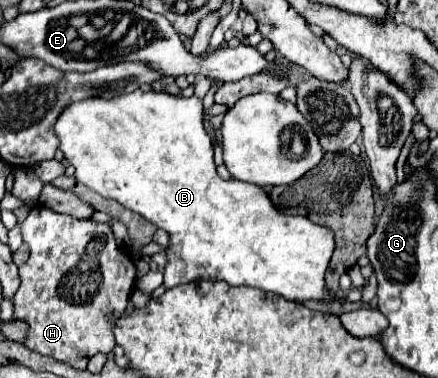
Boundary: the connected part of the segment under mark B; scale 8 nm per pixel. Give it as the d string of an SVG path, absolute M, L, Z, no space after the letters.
M128 93L128 95L118 95L114 99L86 99L74 105L68 105L66 111L62 113L62 117L58 117L54 129L56 135L60 139L60 149L64 151L68 163L72 163L76 167L76 179L82 181L86 187L94 189L96 193L116 199L120 205L124 205L126 209L142 215L144 219L152 221L154 225L158 225L160 229L164 229L170 235L170 243L166 247L166 271L164 271L164 287L172 289L176 285L182 283L190 283L196 279L224 279L230 285L250 285L250 287L258 287L262 291L272 291L278 293L282 297L286 297L288 301L294 303L304 303L304 301L320 301L320 303L332 303L338 299L338 295L330 293L326 289L326 269L330 263L330 257L334 253L334 233L328 227L316 225L310 219L302 217L302 215L284 215L280 213L274 203L270 201L268 193L252 183L240 183L236 179L222 179L216 173L216 165L212 159L212 141L202 125L202 99L198 97L182 97L182 95L168 95L168 93Z

